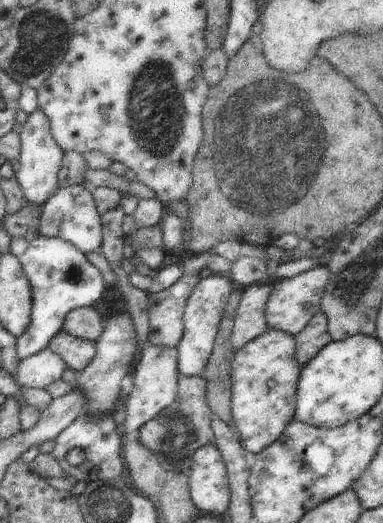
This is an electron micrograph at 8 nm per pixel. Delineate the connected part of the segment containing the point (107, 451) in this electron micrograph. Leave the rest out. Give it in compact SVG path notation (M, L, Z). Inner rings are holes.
M80 413L78 418L55 438L51 454L58 461L62 470L73 476L77 482L91 483L97 480L115 479L121 474L123 467L120 449L124 445L124 440L118 436L118 431L116 431L118 423L118 416L115 414L104 414L102 420L96 424L96 422L92 422L92 418L88 414ZM72 448L82 448L86 453L84 462L76 467L68 464L68 460L66 460L66 454Z

